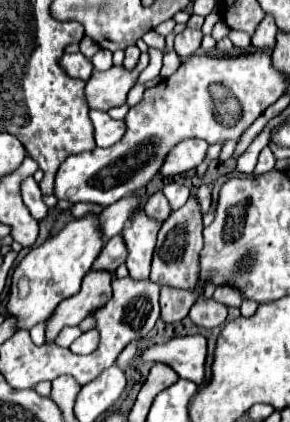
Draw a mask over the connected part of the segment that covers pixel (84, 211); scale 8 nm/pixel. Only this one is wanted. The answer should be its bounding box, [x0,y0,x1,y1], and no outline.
[72,204,102,218]

